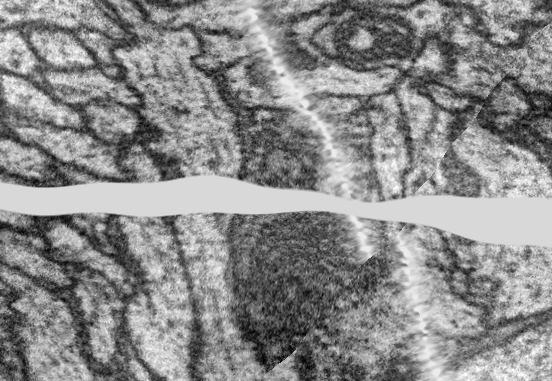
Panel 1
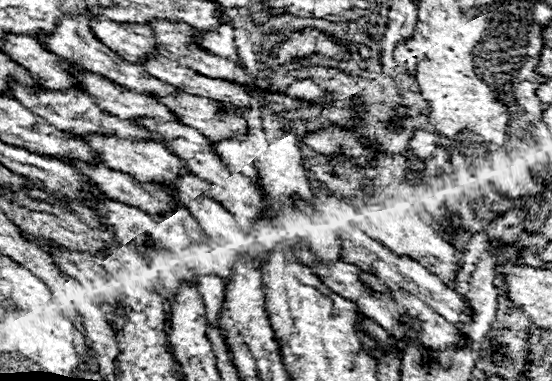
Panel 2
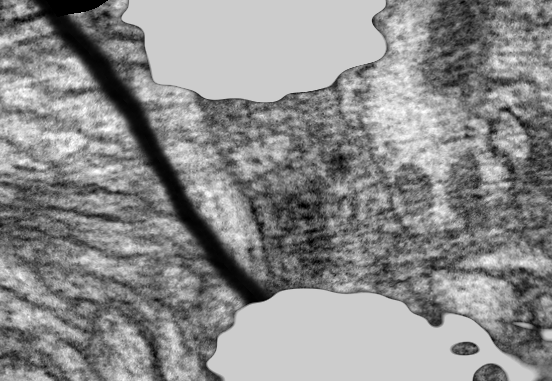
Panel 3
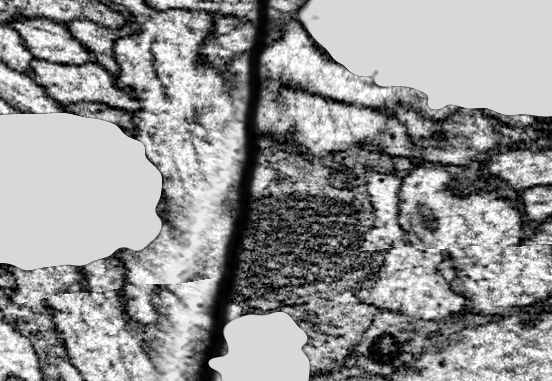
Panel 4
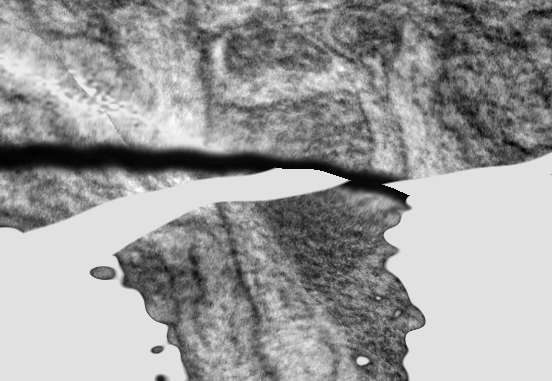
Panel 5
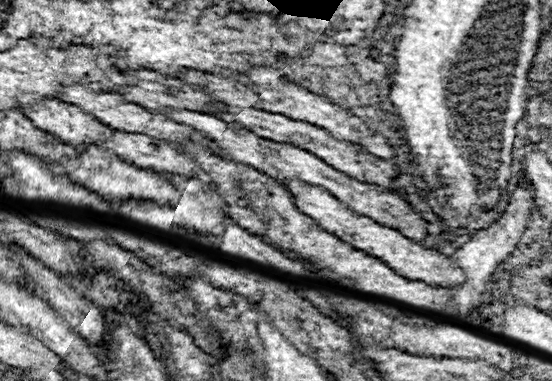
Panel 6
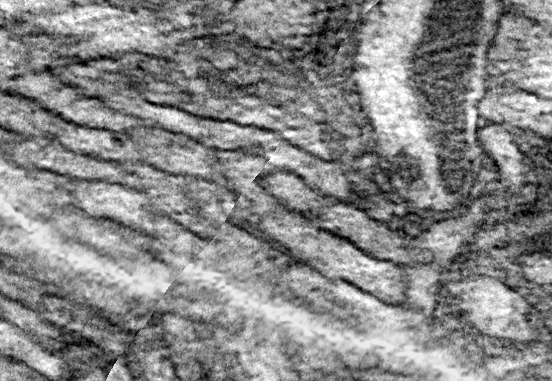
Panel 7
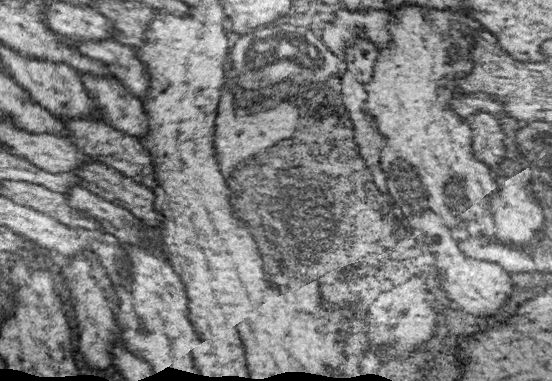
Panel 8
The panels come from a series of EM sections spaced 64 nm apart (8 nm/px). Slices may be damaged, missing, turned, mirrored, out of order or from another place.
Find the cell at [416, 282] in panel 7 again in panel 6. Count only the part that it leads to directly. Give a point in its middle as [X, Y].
[488, 247]

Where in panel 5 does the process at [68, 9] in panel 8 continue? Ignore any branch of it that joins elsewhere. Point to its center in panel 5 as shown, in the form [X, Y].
[54, 13]

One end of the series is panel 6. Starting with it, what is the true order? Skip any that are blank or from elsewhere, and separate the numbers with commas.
6, 7, 2, 3, 8, 5, 1, 4

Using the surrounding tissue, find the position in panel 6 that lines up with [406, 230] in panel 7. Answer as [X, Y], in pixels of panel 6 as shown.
[440, 249]

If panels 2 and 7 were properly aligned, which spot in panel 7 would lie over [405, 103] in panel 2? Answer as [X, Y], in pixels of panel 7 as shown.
[346, 122]

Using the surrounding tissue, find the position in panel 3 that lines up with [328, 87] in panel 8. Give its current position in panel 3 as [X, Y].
[325, 108]

